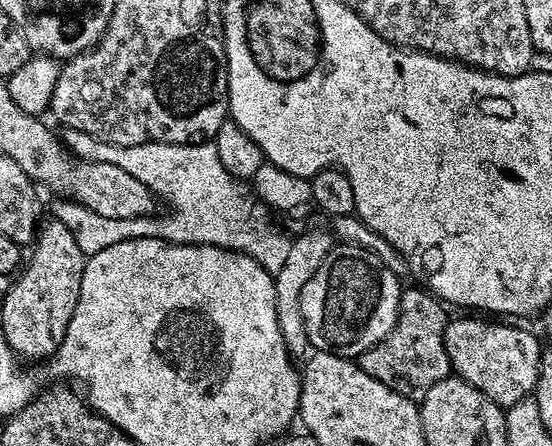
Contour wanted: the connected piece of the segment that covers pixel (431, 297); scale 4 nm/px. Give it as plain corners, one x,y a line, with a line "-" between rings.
422,287
414,288
402,290
399,298
399,318
393,331
389,331
389,335
381,343
362,353
357,358
357,364
365,371
365,375
373,375
377,383
385,383
385,387
419,403
429,391
429,387
437,387
437,383
452,376
452,371
449,355
445,351
448,310
434,293

